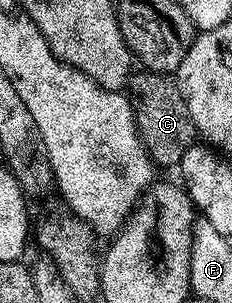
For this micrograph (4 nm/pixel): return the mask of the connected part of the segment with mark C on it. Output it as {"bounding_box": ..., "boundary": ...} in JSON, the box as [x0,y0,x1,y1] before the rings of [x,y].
{"bounding_box":[126,70,198,168],"boundary":[[[141,70],[133,74],[126,91],[132,100],[132,112],[136,114],[140,138],[144,140],[153,164],[157,168],[175,168],[182,161],[183,154],[198,143],[198,132],[190,117],[190,109],[186,109],[180,84],[171,74]]]}

